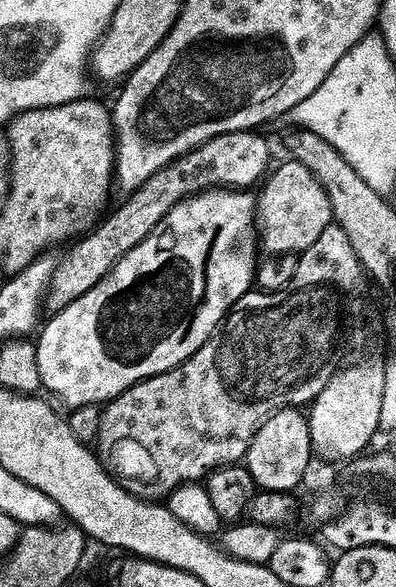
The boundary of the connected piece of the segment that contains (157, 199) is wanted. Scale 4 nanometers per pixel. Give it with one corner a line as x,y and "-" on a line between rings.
260,132
223,134
190,152
185,158
172,162
131,193
128,203
116,211
94,234
86,237
68,256
64,263
55,267
52,285
46,295
47,309
59,312
74,300
86,296
90,288
111,272
142,240
146,240
170,216
178,204
203,194
206,190
238,190
252,188
255,182
263,183
272,162
272,150

